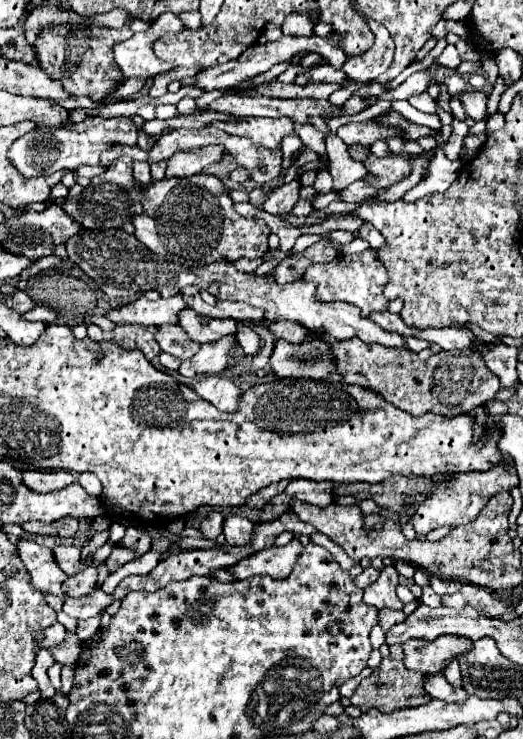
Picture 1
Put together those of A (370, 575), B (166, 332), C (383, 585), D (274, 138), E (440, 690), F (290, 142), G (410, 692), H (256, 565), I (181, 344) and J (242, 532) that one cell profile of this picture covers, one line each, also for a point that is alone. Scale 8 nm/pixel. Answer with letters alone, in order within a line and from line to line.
A
B I
C
D
E
F
G
H
J

